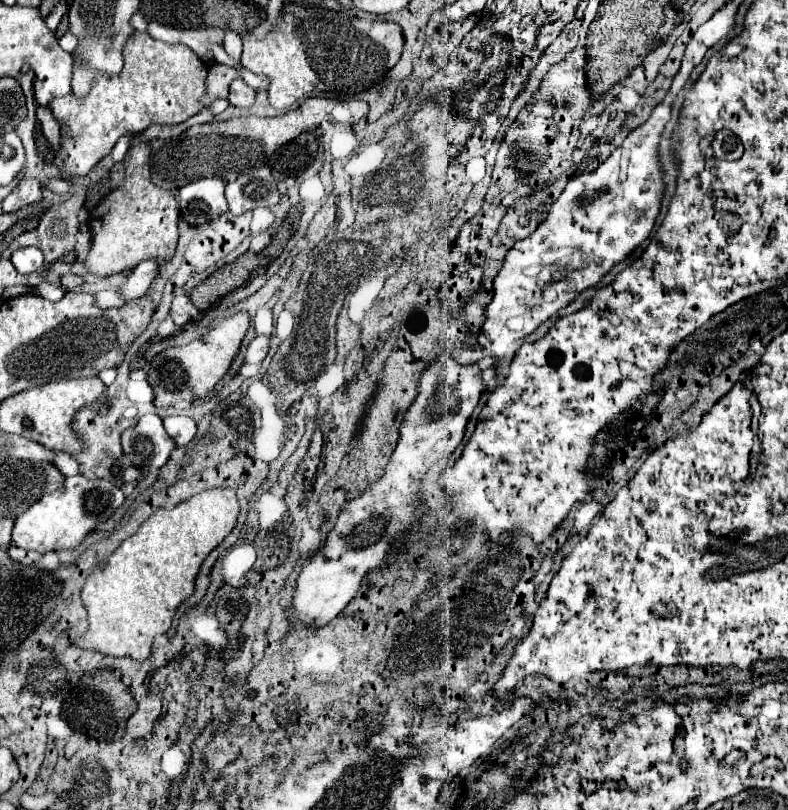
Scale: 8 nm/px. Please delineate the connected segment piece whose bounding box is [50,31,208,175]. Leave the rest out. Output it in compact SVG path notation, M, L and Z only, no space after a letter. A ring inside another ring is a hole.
M134 31L128 37L128 41L124 43L122 57L124 57L124 69L118 75L110 75L110 77L102 75L102 73L96 75L92 79L90 91L84 99L78 99L74 93L68 93L64 97L56 97L56 99L50 101L52 115L60 123L60 133L62 133L60 147L54 155L60 161L58 167L66 175L88 175L90 169L114 149L116 141L124 133L138 135L152 123L156 123L156 125L178 125L178 123L182 123L188 117L198 113L198 103L200 103L200 99L204 97L204 91L206 91L204 81L206 81L208 65L204 61L200 61L200 57L190 47L156 41L148 33Z

